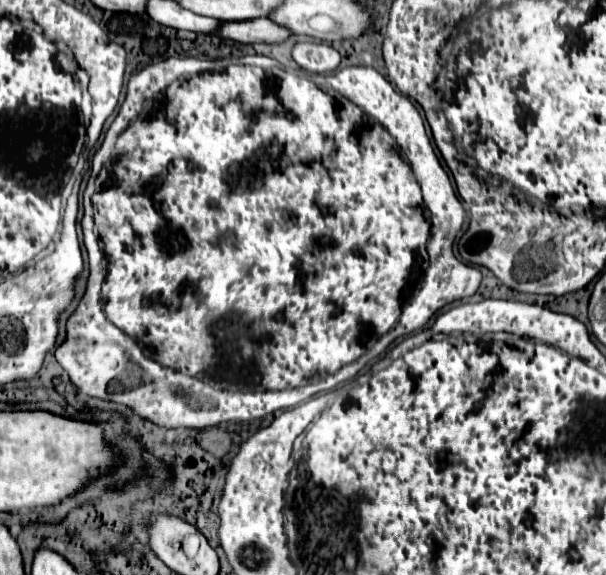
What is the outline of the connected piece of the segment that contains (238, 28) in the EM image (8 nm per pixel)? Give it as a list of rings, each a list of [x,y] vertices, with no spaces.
[[[256,18],[246,22],[222,22],[222,30],[218,30],[216,36],[230,38],[242,44],[282,44],[292,34],[290,30],[282,30],[282,26],[276,26],[276,22],[270,22],[270,18]]]

